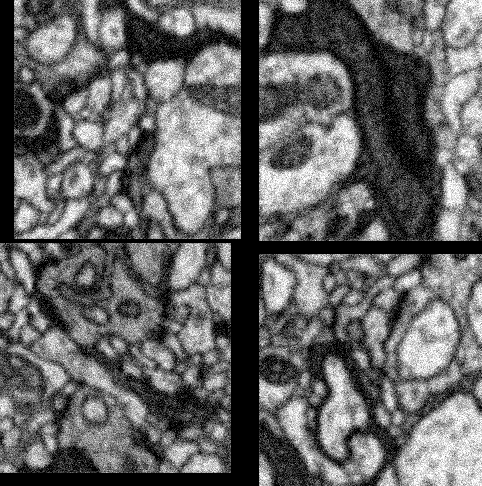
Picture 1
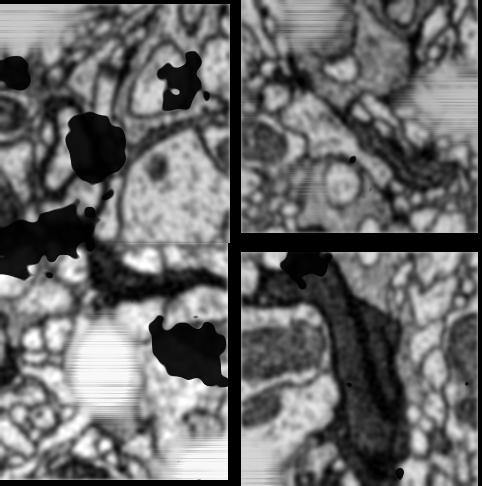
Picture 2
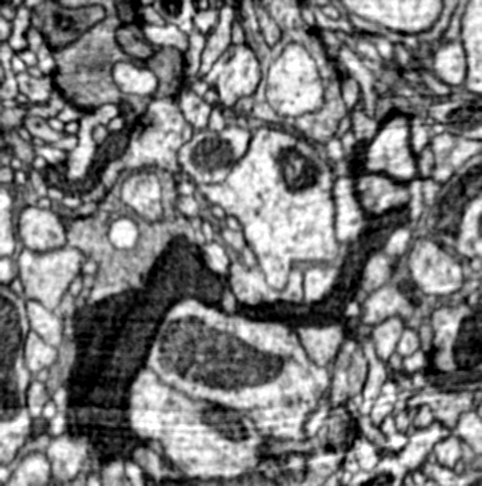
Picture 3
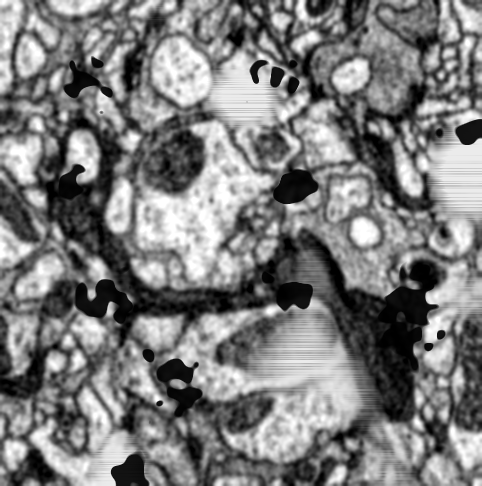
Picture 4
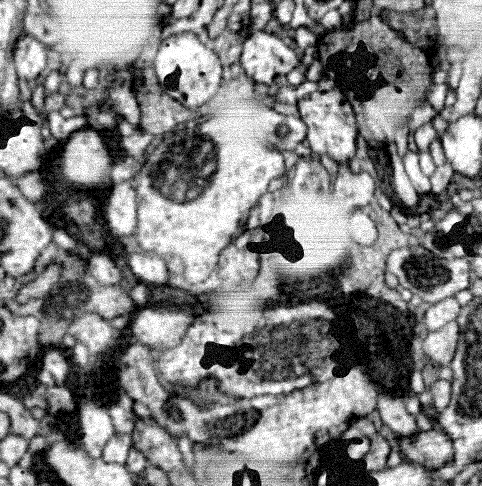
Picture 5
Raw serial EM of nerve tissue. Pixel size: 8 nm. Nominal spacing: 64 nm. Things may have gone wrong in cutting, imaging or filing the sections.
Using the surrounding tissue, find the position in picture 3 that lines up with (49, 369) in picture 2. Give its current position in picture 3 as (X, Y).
(396, 375)

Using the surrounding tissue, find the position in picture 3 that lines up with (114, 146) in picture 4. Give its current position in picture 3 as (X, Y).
(356, 147)

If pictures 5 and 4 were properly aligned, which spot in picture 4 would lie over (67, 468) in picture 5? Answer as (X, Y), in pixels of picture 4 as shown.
(68, 468)

